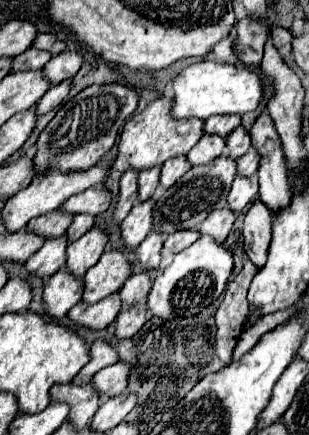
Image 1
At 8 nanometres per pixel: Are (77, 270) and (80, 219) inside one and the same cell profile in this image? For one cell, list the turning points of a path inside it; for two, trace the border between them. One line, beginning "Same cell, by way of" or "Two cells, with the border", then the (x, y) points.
Two cells, with the border (68, 243), (79, 240), (83, 234), (86, 234), (91, 228), (95, 227)

